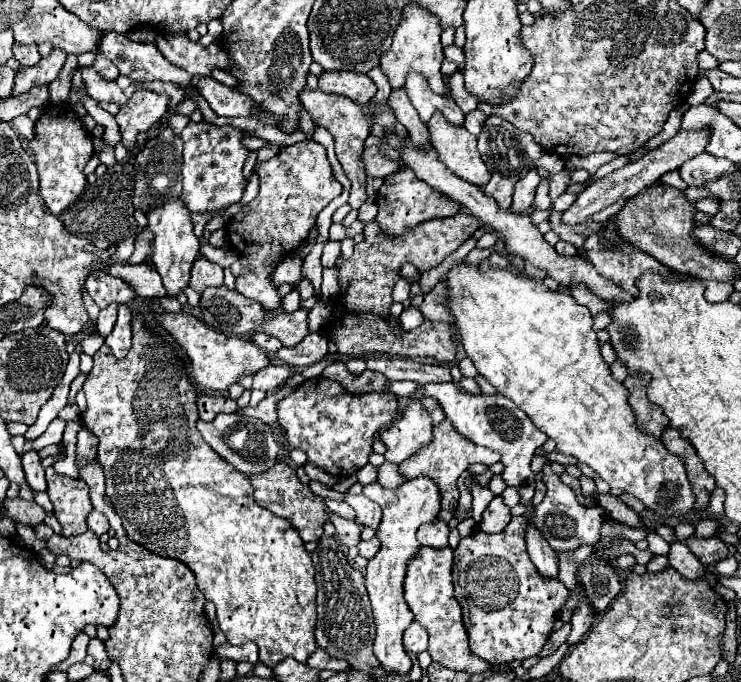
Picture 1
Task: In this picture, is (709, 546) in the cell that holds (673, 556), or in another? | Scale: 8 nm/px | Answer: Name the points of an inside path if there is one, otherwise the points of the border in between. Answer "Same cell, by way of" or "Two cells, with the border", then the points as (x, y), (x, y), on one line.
Two cells, with the border (685, 540), (690, 551), (706, 566)

